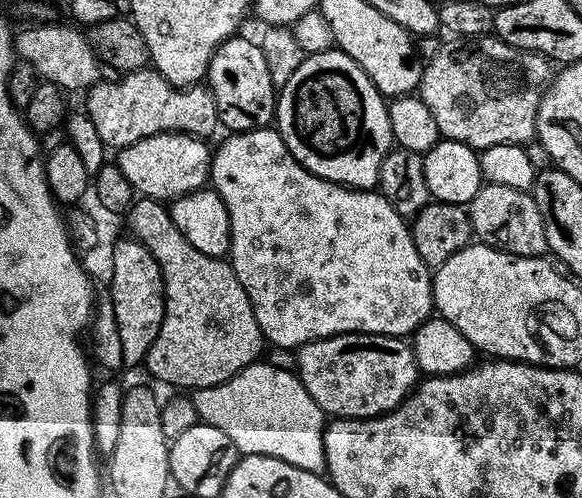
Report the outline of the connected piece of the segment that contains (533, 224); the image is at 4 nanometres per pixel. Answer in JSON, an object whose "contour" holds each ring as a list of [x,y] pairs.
{"contour":[[[484,183],[466,206],[473,236],[487,247],[518,257],[535,259],[549,254],[546,225],[542,221],[542,213],[538,209],[535,197],[529,192],[510,189],[510,185]]]}

